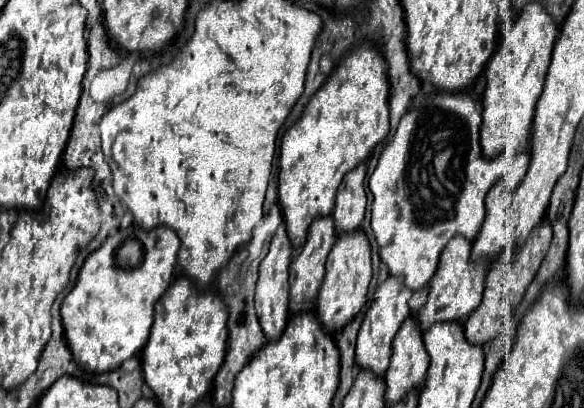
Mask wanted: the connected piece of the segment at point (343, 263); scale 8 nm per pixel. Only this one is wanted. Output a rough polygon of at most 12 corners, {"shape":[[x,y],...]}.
{"shape":[[339,234],[317,318],[337,334],[367,302],[371,248]]}

